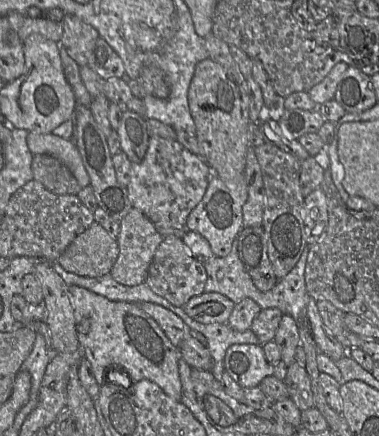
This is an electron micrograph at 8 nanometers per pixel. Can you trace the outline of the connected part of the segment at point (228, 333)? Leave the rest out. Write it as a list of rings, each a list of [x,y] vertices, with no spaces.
[[[171,305],[171,311],[192,330],[202,333],[207,340],[207,348],[213,358],[213,368],[210,371],[216,380],[220,382],[225,370],[224,359],[227,349],[236,344],[258,344],[260,342],[251,329],[237,331],[228,324],[202,324],[187,315],[183,307]]]

